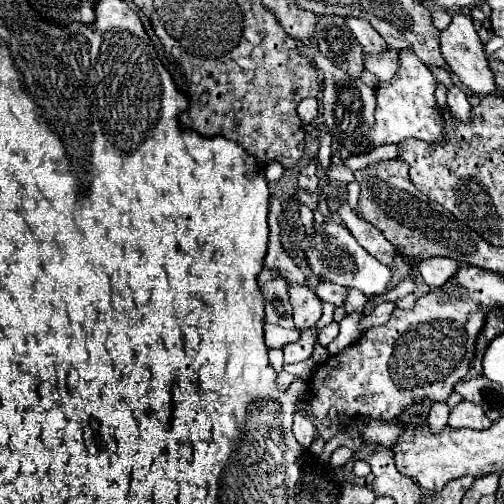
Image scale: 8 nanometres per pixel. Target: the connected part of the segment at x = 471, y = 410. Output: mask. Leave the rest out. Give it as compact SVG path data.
M460 401L452 413L450 413L450 427L454 429L488 429L492 425L492 421L486 417L486 413L482 411L480 405L474 405L470 401Z

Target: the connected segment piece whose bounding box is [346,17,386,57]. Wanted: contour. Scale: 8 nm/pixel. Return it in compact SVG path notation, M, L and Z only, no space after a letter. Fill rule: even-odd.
M346 17L346 25L352 29L352 33L356 35L356 41L362 45L364 57L366 55L374 55L374 53L382 53L386 49L384 39L376 33L376 29L366 23L364 19L356 19L356 17Z

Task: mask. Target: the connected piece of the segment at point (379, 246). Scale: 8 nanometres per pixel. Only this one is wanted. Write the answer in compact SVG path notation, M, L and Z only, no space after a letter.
M340 199L338 205L338 215L342 217L342 223L352 231L352 235L356 237L356 241L368 249L380 263L384 265L392 265L394 255L396 255L396 247L372 225L364 223L362 219L358 219L352 211L352 207L346 203L346 199Z

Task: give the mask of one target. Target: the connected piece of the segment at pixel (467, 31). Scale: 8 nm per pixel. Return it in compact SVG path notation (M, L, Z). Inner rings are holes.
M454 15L452 23L440 31L440 53L444 61L448 63L450 71L460 79L460 83L474 95L490 95L496 91L494 75L488 67L488 57L484 53L484 45L478 39L478 33L474 29L474 23L468 15Z

